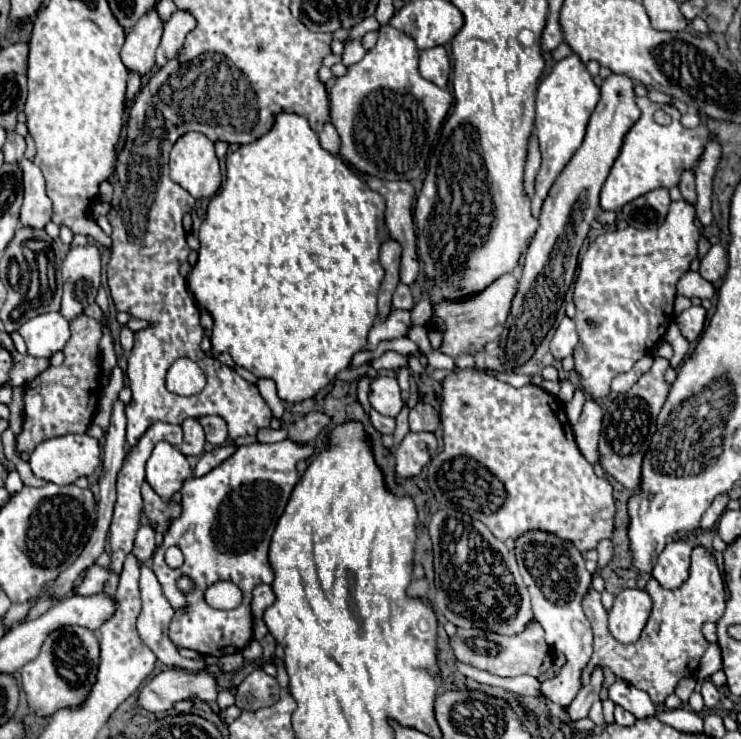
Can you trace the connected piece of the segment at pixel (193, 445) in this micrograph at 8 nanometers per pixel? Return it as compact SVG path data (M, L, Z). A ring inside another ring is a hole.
M189 417L181 423L181 427L183 427L183 433L185 433L183 445L179 447L181 453L187 455L187 457L189 455L201 455L203 447L205 447L205 433L203 433L203 427L199 425L199 421Z

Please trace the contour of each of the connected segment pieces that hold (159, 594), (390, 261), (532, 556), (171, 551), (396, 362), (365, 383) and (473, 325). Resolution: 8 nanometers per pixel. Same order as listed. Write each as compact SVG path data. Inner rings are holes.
M143 563L141 565L141 579L139 579L139 591L141 591L141 601L143 601L143 607L141 607L141 613L139 613L139 619L137 619L137 631L143 639L143 643L157 655L157 659L169 667L173 665L181 665L181 667L207 667L207 665L215 665L217 659L215 657L203 657L203 661L189 661L189 659L183 659L177 651L177 647L173 645L173 641L169 639L169 623L173 619L173 607L169 607L169 601L165 599L163 591L161 591L161 585L157 583L157 577L153 575L153 569Z
M385 239L381 245L381 265L385 269L385 279L379 291L379 317L385 319L391 311L391 295L399 285L399 263L401 263L401 245L395 239Z
M529 531L519 537L515 553L519 571L533 601L535 621L539 621L545 629L545 641L553 649L563 651L567 659L561 671L541 685L543 697L561 707L569 707L577 691L583 687L581 675L593 655L591 625L581 609L581 597L591 585L591 573L585 569L585 559L579 549L575 549L569 541L563 541L557 535L545 531Z
M176 546L169 547L165 552L165 562L173 569L181 567L184 562L181 550Z
M387 351L383 353L379 359L373 359L373 367L379 371L379 369L399 369L407 365L407 359L405 355L399 355L395 351Z
M368 376L361 377L361 379L358 382L357 388L357 399L361 403L361 406L364 409L367 416L369 416L369 411L371 409L368 400L370 384L371 380L369 379Z
M507 273L501 275L501 279L495 279L489 287L485 287L481 295L473 295L473 299L465 299L465 303L449 303L449 299L445 299L445 303L437 303L435 309L439 309L439 319L443 319L443 323L449 323L449 331L443 335L445 341L441 345L441 351L451 357L459 357L463 353L475 355L481 349L485 349L489 341L495 341L503 331L503 323L509 315L509 307L515 291L517 291L517 281L513 275Z

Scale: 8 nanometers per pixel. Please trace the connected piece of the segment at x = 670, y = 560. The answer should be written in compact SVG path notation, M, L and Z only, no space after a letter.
M685 541L669 543L657 559L653 569L653 577L661 583L661 587L681 587L685 579L689 579L689 559L691 559L691 545Z

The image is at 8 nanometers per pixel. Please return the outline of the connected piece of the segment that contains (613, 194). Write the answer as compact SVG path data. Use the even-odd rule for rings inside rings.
M641 97L641 117L627 131L621 153L615 159L609 177L601 189L601 209L603 211L619 211L625 203L645 195L657 187L673 187L679 183L683 169L695 169L697 161L705 149L709 129L705 125L697 125L695 129L687 129L681 125L681 113L673 105L653 103L649 97ZM657 109L665 109L671 113L671 125L663 127L653 121L653 113Z

